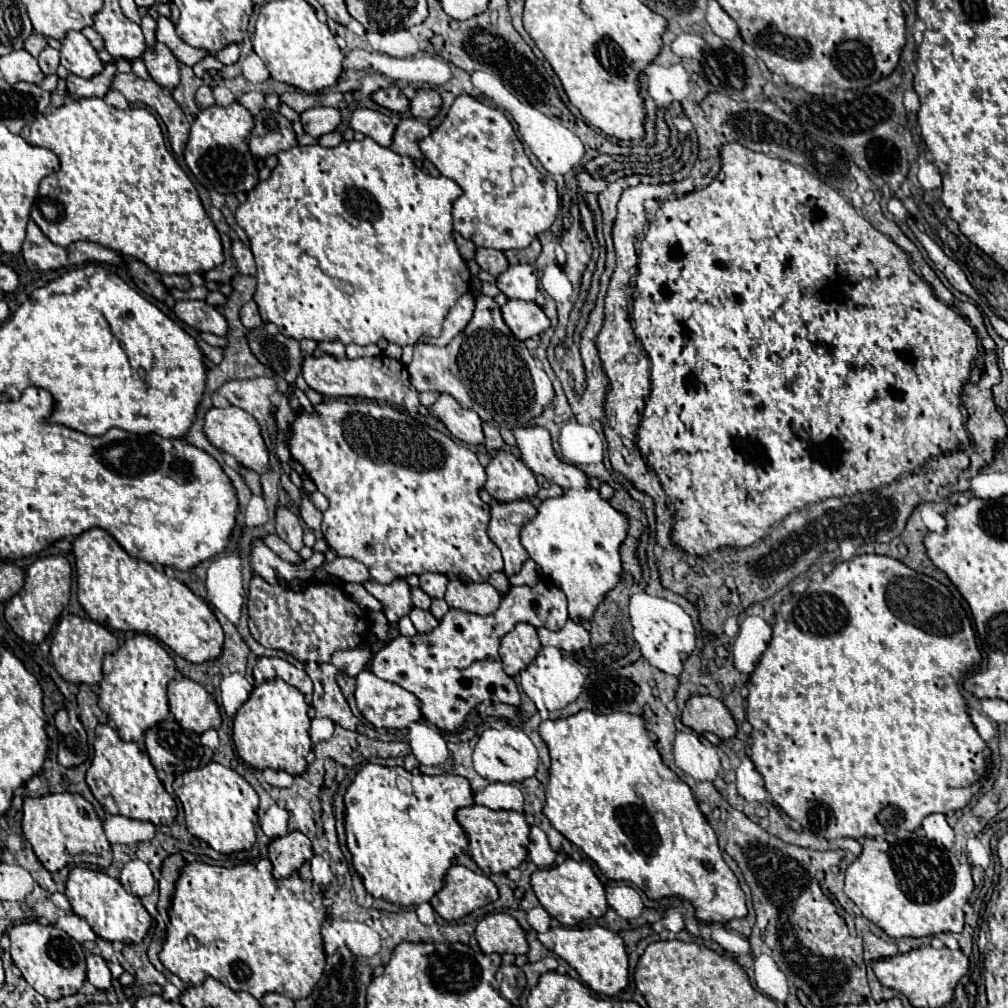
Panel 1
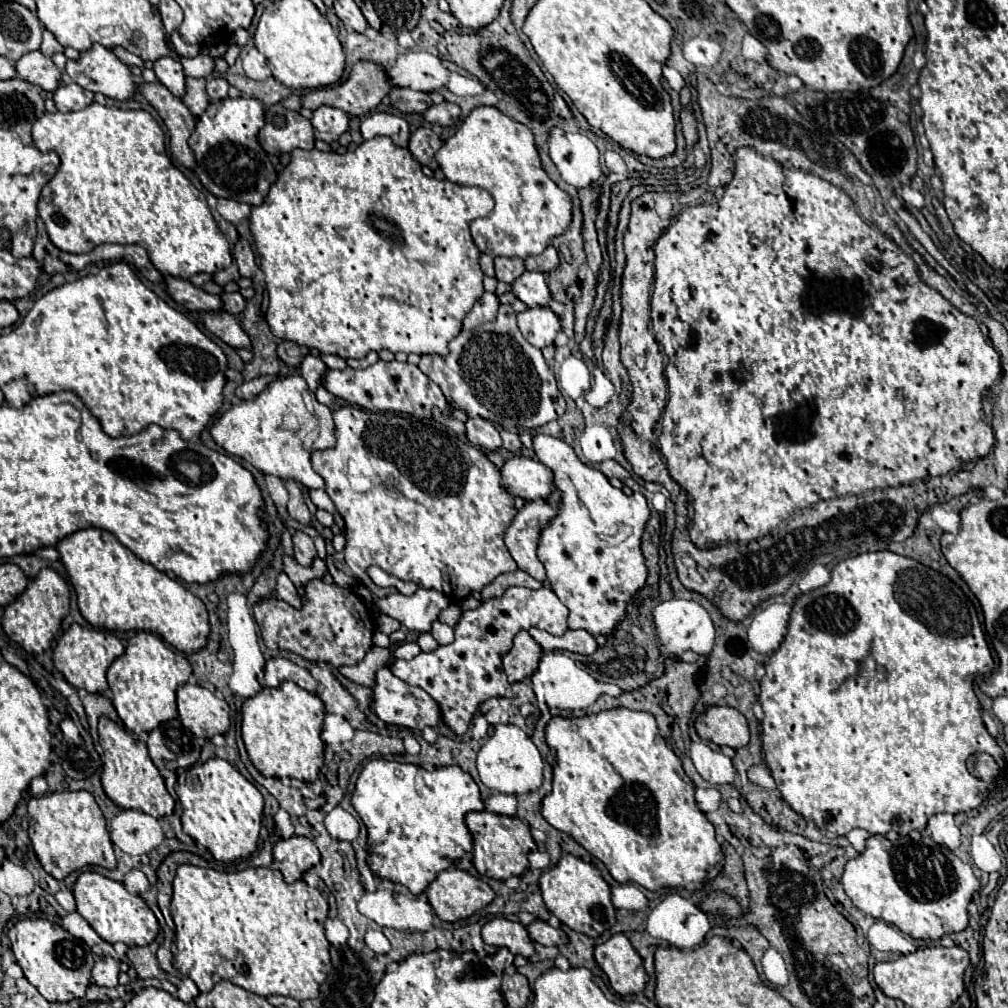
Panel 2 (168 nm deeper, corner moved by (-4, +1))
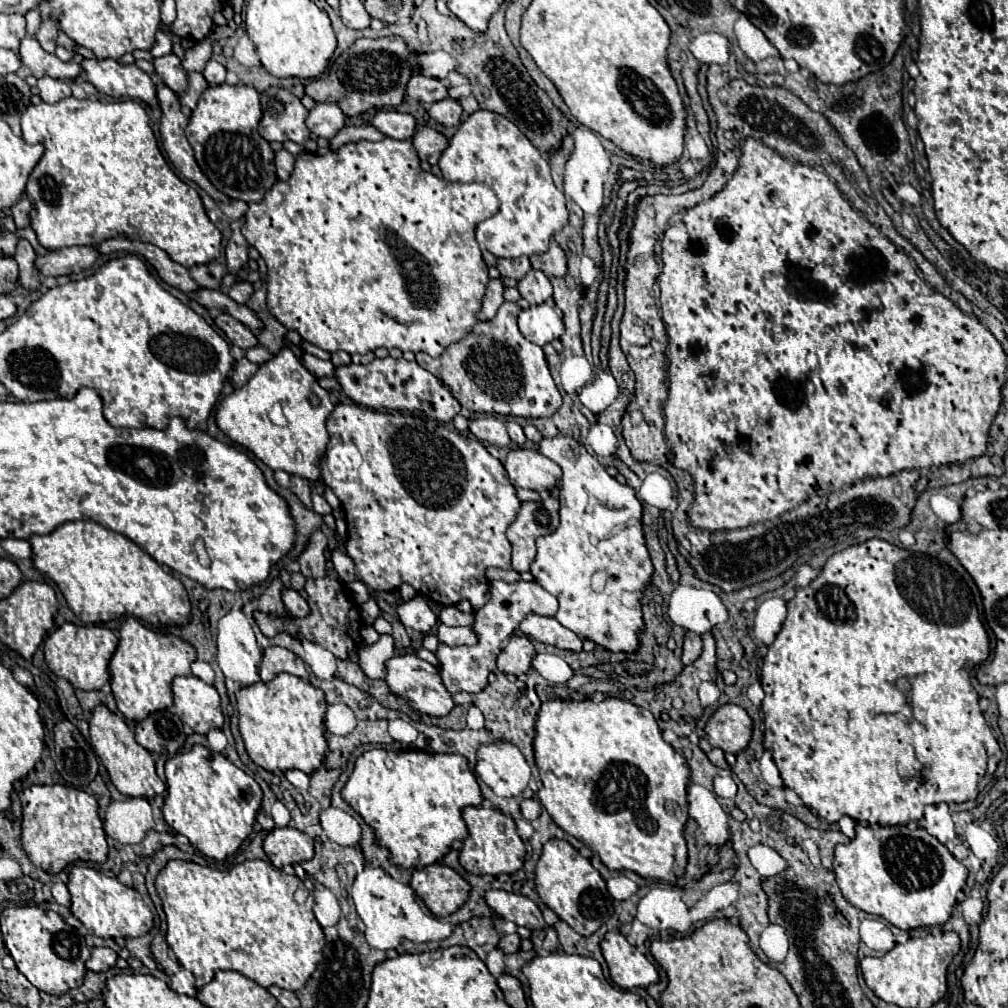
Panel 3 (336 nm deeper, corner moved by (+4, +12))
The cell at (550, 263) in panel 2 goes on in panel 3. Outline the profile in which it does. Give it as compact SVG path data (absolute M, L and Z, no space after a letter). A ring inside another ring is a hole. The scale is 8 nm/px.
M552 240L550 242L550 250L544 254L534 254L530 256L532 268L544 272L546 276L554 276L554 278L564 278L568 274L568 260L566 260L566 252L562 250L562 246Z

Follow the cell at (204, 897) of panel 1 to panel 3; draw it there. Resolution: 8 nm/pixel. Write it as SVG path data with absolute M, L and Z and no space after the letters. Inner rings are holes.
M170 860L162 870L160 874L156 876L156 892L162 900L162 906L164 906L164 912L166 912L166 922L168 922L168 932L166 932L166 942L168 946L172 948L174 956L178 958L178 962L190 970L196 978L196 988L202 988L206 986L214 974L218 970L236 970L240 974L244 974L246 978L254 980L256 984L264 986L264 988L270 988L270 986L278 986L278 988L284 988L284 990L300 990L306 986L308 978L312 976L312 972L316 970L318 962L322 960L322 950L325 945L325 935L322 926L318 924L314 912L312 912L312 906L314 906L314 892L310 892L302 880L298 876L290 876L290 874L284 874L282 870L274 868L270 862L266 860L246 860L242 864L236 864L234 868L230 870L212 870L212 868L206 868L206 866L198 866L194 862L184 862L184 860Z

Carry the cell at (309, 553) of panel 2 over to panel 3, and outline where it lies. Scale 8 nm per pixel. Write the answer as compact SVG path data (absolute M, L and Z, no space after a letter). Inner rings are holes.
M316 530L310 538L308 548L302 552L300 562L298 562L304 578L324 578L326 576L326 558L324 558L326 546L328 546L326 536L320 530Z

